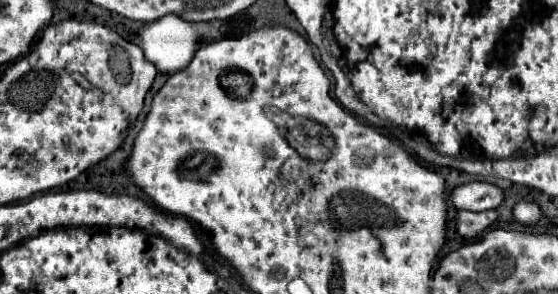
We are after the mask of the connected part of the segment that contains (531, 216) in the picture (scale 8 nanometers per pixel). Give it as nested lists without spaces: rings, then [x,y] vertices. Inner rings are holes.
[[[518,201],[512,207],[512,215],[514,215],[514,219],[518,219],[520,223],[526,223],[526,225],[532,225],[534,221],[538,221],[542,217],[540,207],[530,201]]]

